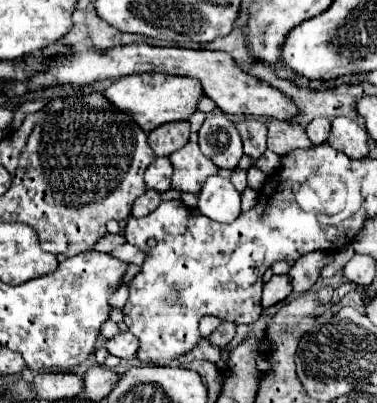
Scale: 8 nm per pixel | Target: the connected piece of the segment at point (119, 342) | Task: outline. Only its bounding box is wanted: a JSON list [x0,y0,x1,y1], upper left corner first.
[105,331,137,359]

